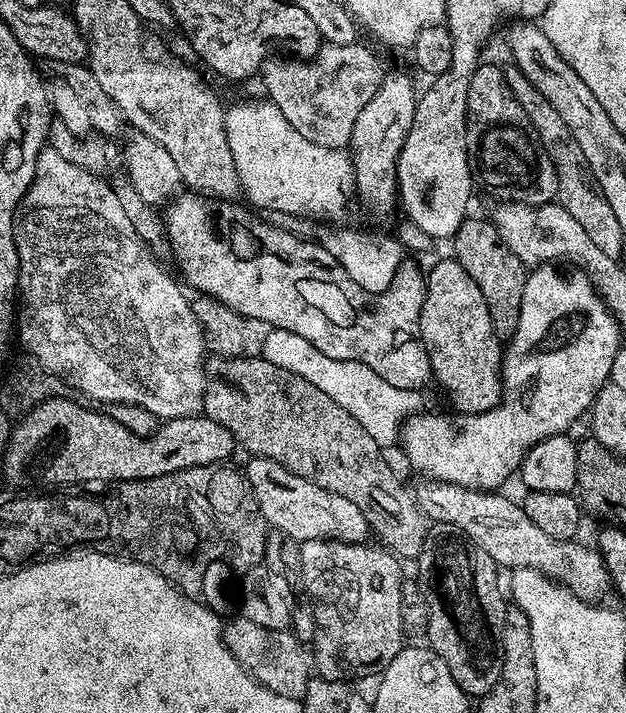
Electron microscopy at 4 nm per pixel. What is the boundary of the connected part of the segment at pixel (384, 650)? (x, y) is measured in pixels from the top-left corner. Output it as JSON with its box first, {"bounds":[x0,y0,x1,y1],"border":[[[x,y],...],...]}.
{"bounds":[298,540,406,682],"border":[[[306,540],[299,545],[300,562],[298,575],[304,579],[307,599],[315,607],[316,636],[311,640],[314,652],[314,668],[328,680],[353,682],[359,676],[375,677],[405,647],[406,637],[402,626],[402,586],[400,576],[401,561],[387,547],[379,543],[365,542],[351,544],[345,540]]]}

